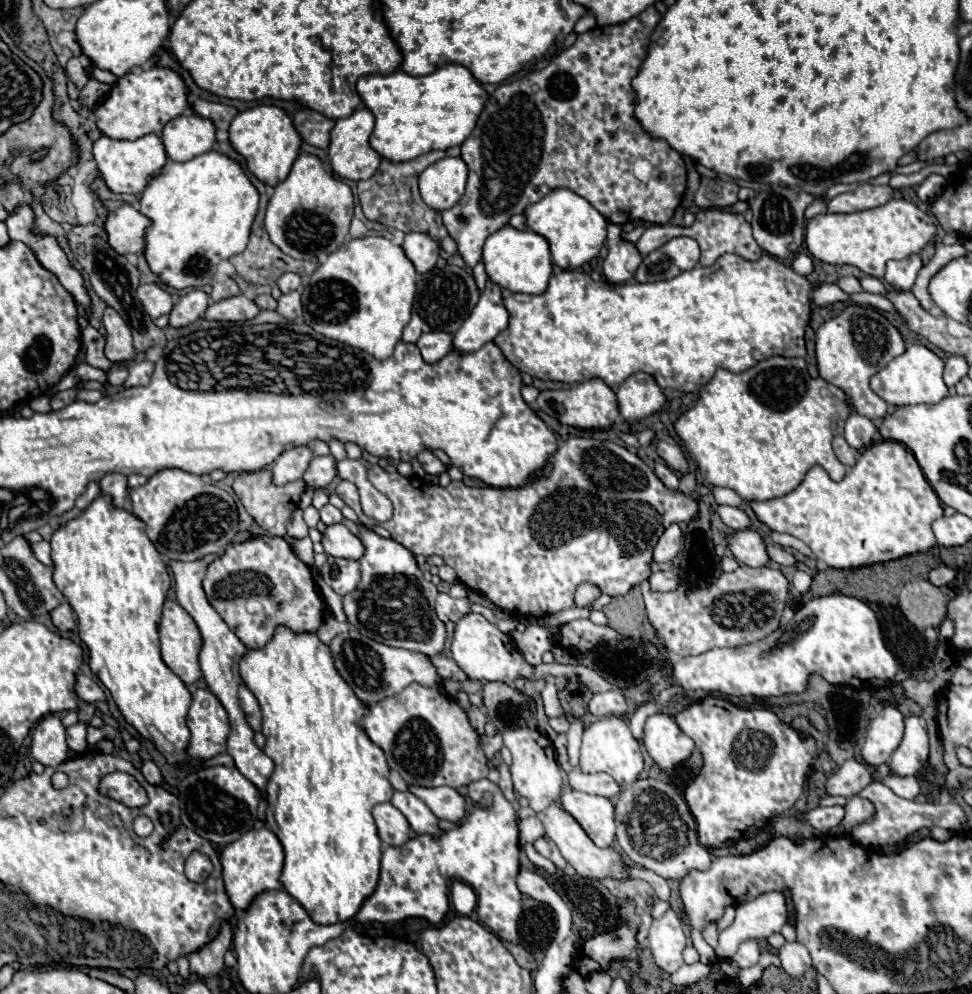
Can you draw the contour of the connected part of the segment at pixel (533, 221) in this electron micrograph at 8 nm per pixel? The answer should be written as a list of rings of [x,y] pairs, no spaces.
[[[553,189],[541,201],[525,209],[527,227],[543,235],[551,245],[551,257],[561,269],[575,269],[599,255],[607,237],[607,221],[601,213],[569,189]]]

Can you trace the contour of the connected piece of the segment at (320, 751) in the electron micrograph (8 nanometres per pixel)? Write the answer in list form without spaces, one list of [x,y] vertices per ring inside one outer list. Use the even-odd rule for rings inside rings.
[[[277,627],[273,639],[263,649],[247,651],[239,663],[239,673],[259,701],[263,735],[267,739],[263,751],[275,763],[275,771],[267,783],[267,827],[279,837],[285,849],[281,885],[305,907],[313,923],[333,925],[337,921],[353,921],[379,881],[381,839],[377,835],[373,807],[389,801],[393,795],[383,751],[357,725],[367,713],[367,705],[341,679],[329,647],[313,633],[297,635],[285,627]]]

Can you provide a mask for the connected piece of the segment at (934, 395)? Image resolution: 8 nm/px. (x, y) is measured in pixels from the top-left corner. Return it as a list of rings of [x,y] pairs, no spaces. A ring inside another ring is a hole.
[[[921,343],[909,345],[907,351],[899,357],[895,357],[885,369],[881,369],[873,379],[871,379],[871,389],[885,399],[889,405],[901,407],[901,405],[933,405],[939,403],[943,397],[949,395],[949,389],[943,381],[943,369],[945,363],[939,355],[935,355],[931,349],[927,349]]]

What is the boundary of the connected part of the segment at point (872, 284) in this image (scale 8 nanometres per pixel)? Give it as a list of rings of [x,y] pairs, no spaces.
[[[861,277],[859,279],[861,281],[861,287],[863,287],[863,291],[869,291],[869,293],[885,293],[885,287],[883,287],[883,283],[879,281],[879,279],[875,279],[875,277]]]

